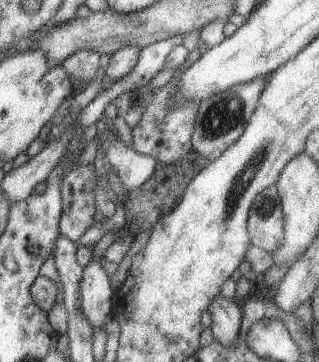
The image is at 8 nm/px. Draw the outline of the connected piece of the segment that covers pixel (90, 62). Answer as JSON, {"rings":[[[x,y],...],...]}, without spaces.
{"rings":[[[77,50],[62,60],[60,66],[69,76],[71,84],[79,86],[79,84],[89,83],[95,78],[97,68],[99,68],[99,55],[93,50]]]}

